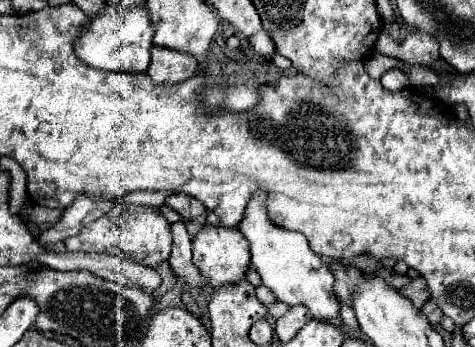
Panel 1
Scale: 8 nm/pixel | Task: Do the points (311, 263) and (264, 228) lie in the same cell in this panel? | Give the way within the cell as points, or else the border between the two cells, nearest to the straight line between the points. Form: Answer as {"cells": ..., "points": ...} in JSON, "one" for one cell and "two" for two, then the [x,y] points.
{"cells":"one","points":[[284,244]]}

